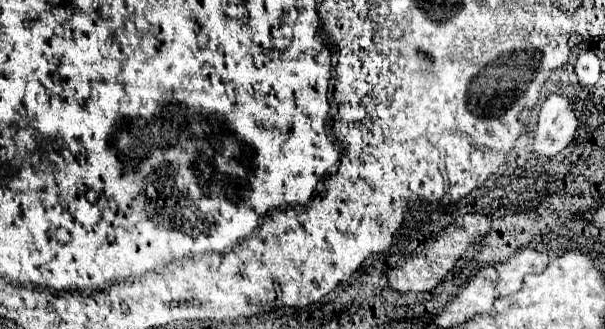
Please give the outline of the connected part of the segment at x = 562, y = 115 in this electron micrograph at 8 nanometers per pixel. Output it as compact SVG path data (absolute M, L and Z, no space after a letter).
M550 94L538 118L536 152L542 156L556 156L572 142L578 128L572 100L564 94Z

